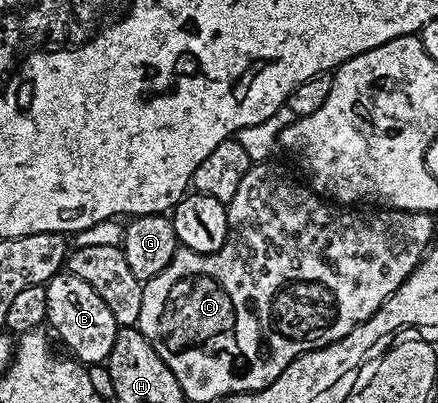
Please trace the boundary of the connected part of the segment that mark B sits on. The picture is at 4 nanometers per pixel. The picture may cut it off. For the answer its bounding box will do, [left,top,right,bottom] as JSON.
[44,273,119,364]

